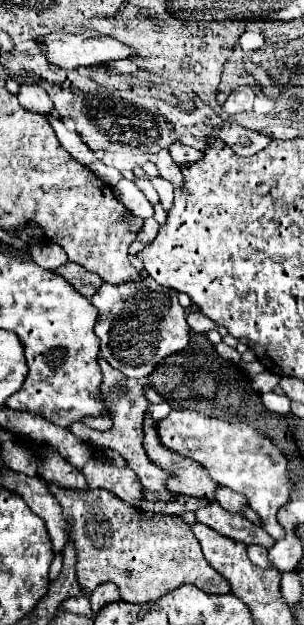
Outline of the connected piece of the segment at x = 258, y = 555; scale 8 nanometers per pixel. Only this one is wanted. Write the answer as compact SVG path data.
M250 545L248 547L248 557L262 569L272 569L274 567L270 563L270 559L268 559L268 551L264 547L260 547L260 545Z

